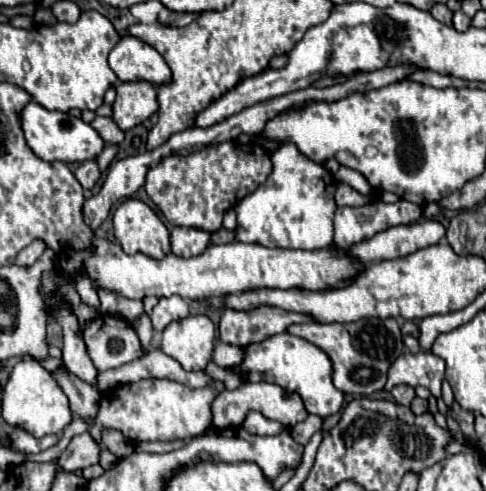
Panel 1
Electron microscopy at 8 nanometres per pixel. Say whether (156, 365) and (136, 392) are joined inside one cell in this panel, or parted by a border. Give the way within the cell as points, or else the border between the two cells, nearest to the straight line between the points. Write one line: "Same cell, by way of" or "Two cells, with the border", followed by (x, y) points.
Two cells, with the border (102, 393), (111, 390), (111, 388), (149, 378), (171, 379), (191, 388), (209, 387), (213, 380)

